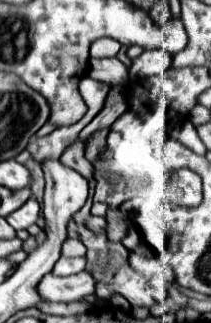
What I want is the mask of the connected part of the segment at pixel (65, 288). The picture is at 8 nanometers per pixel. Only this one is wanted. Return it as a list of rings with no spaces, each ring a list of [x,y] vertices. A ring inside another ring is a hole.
[[[87,271],[69,277],[57,277],[47,273],[37,285],[37,291],[45,301],[70,303],[82,300],[81,298],[92,295],[96,288],[96,281]]]

